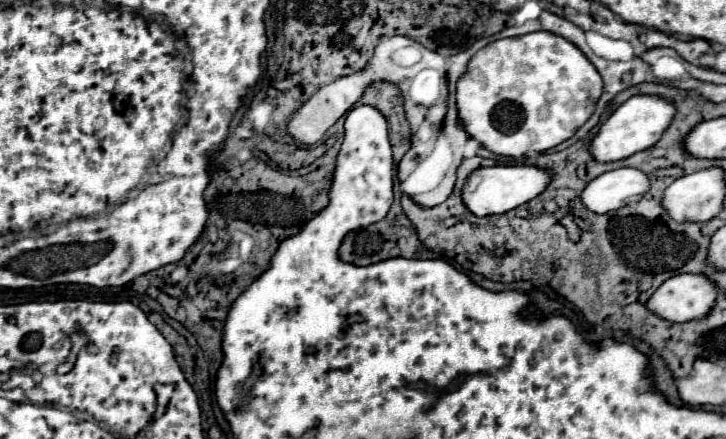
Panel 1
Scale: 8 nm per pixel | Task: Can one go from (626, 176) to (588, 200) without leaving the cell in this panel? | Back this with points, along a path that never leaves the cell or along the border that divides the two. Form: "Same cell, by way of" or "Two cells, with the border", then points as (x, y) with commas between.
Same cell, by way of (608, 194)

